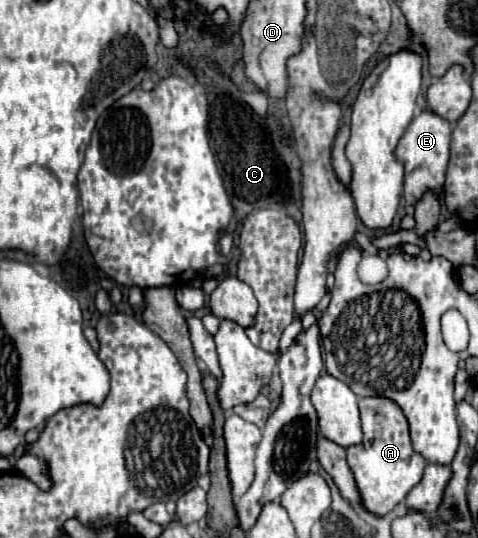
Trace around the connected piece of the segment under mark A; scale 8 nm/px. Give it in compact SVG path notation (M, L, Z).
M367 396L359 398L359 410L363 442L359 446L347 448L347 462L355 474L363 506L377 516L385 516L395 504L403 502L407 492L421 480L427 462L411 448L409 424L397 402L385 396Z

